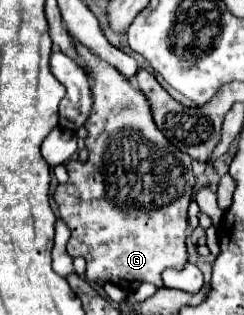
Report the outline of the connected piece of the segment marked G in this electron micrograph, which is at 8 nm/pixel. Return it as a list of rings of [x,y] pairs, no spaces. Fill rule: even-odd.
[[[77,43],[77,51],[91,69],[89,79],[93,81],[93,109],[85,125],[89,131],[89,137],[85,139],[89,159],[85,163],[69,161],[65,165],[69,181],[65,185],[59,185],[53,195],[59,205],[59,217],[71,229],[67,253],[71,257],[83,257],[87,261],[89,283],[103,279],[107,283],[119,285],[127,293],[133,293],[145,281],[163,287],[163,269],[181,269],[187,263],[187,207],[195,187],[191,157],[175,151],[175,147],[163,137],[163,133],[155,129],[149,103],[141,91],[137,91],[111,65],[91,55],[83,45]]]

